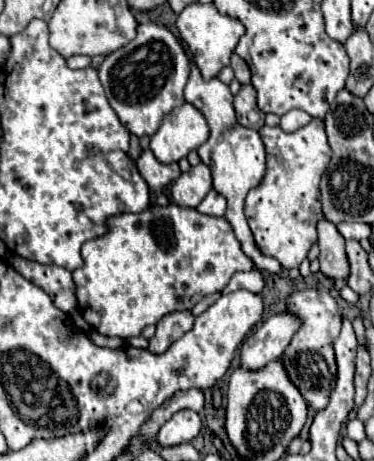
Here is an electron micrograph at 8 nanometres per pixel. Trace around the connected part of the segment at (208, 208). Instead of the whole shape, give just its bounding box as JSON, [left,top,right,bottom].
[196,191,226,217]

